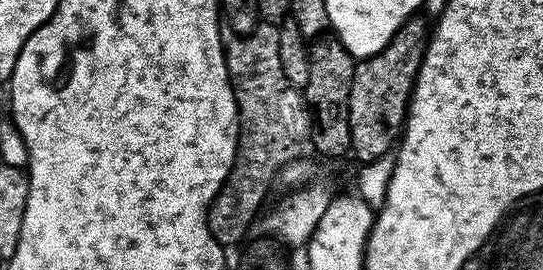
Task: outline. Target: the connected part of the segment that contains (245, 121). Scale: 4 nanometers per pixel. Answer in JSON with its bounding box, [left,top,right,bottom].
[204,22,310,249]

